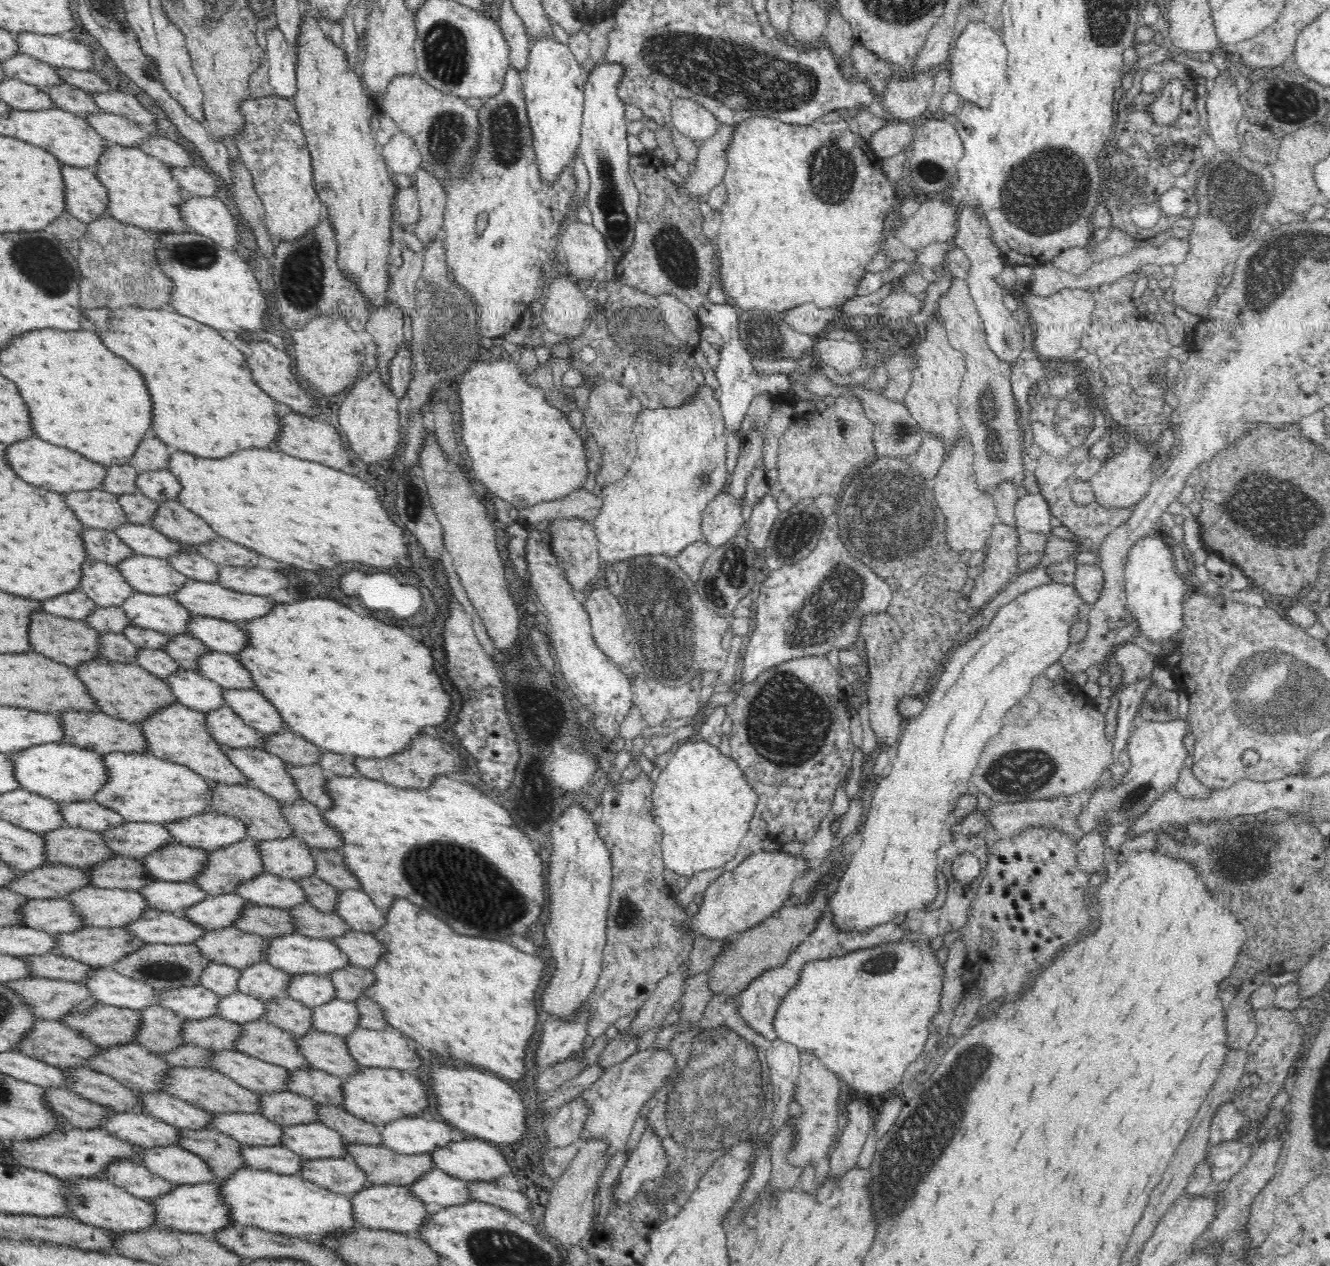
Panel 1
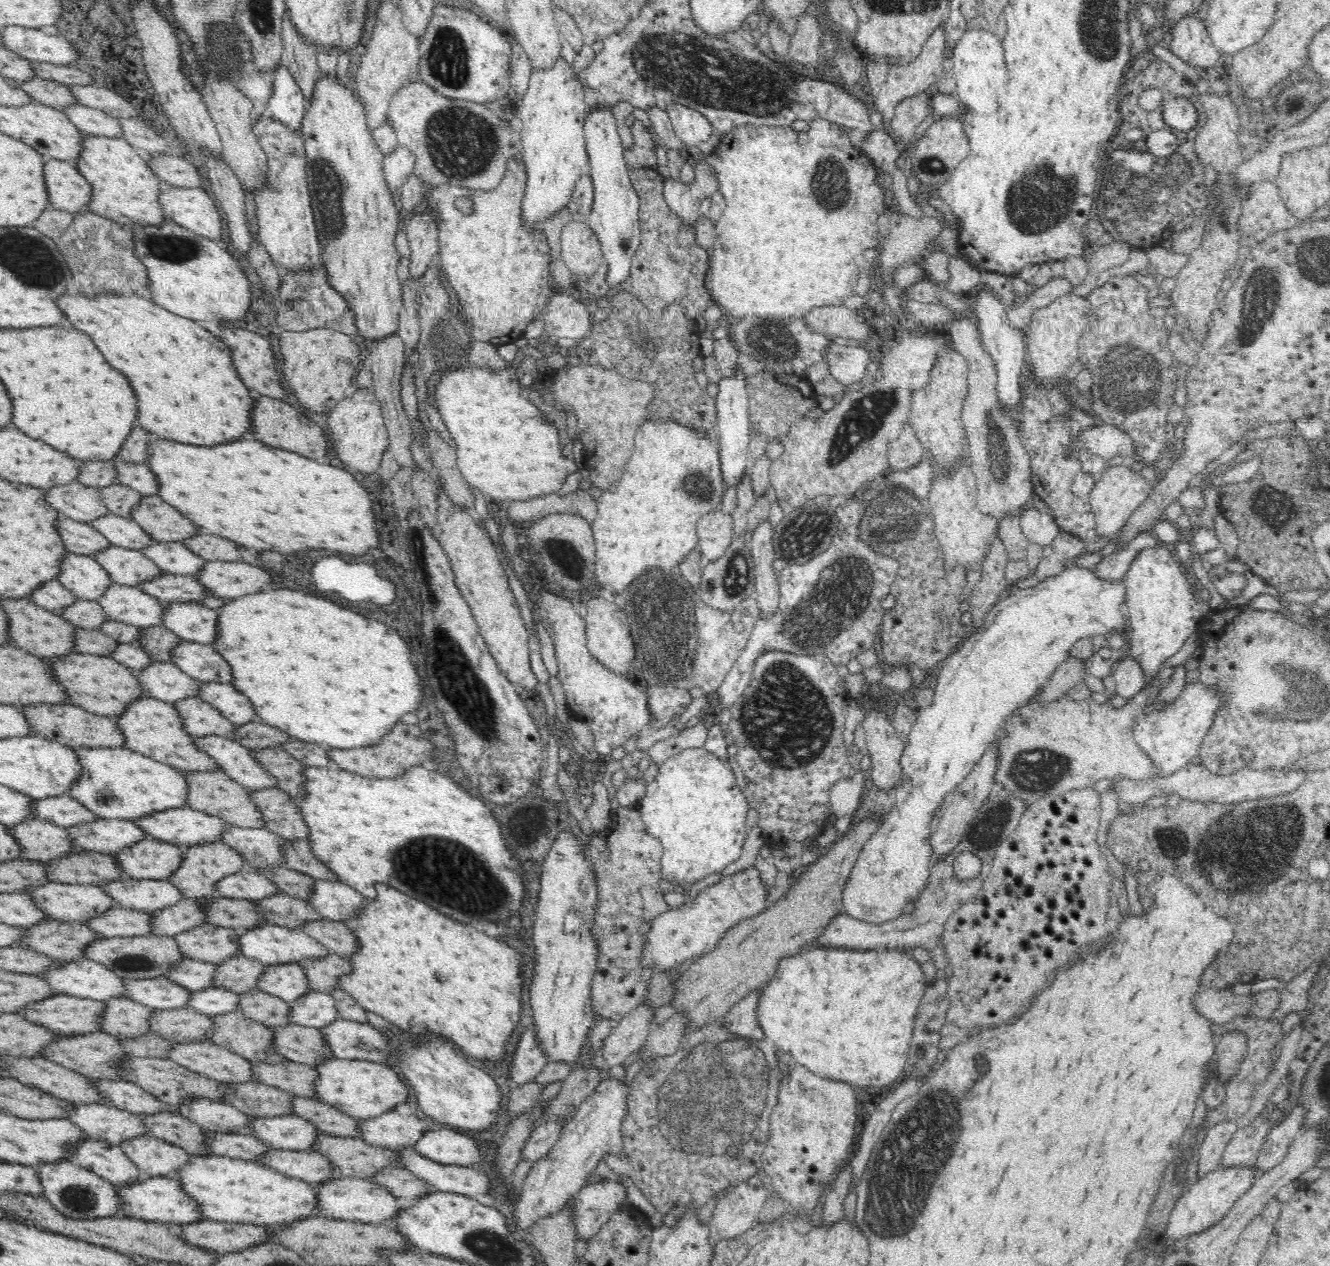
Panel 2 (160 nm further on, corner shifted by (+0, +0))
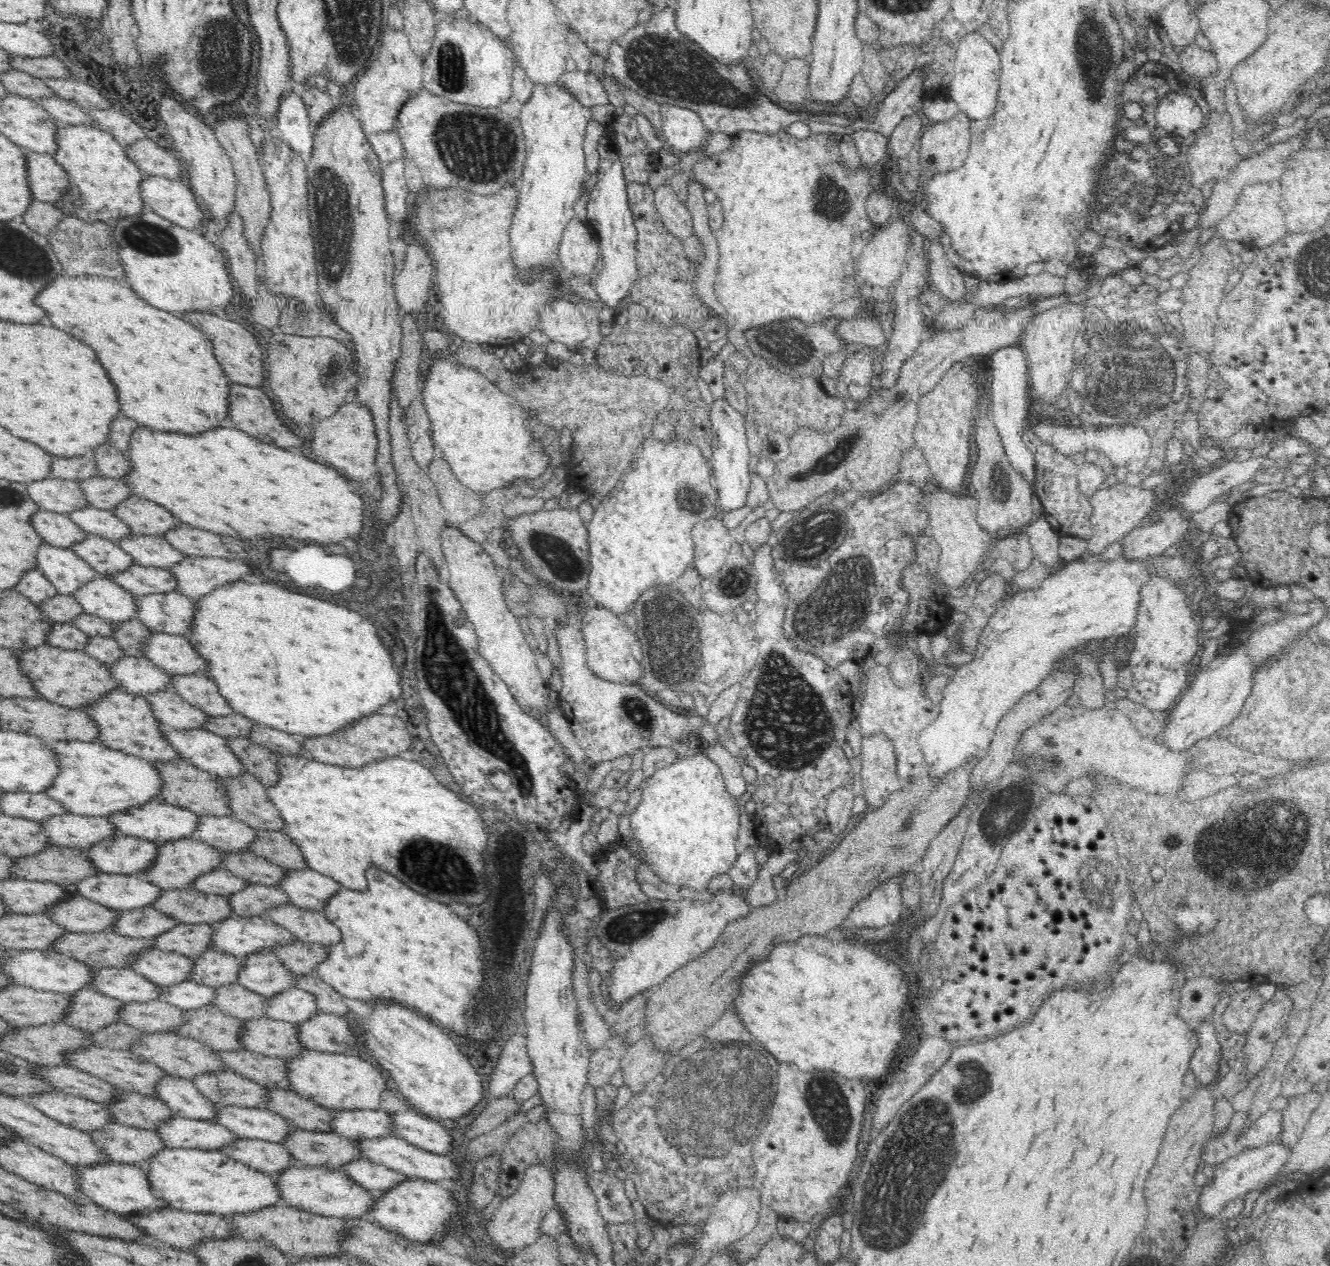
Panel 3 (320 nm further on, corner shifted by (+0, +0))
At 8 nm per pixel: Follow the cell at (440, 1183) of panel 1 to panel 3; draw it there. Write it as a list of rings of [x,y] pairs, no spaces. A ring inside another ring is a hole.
[[[362,1158],[342,1165],[339,1169],[346,1171],[350,1179],[358,1183],[362,1189],[366,1189],[372,1196],[380,1196],[384,1190],[406,1180],[404,1174]]]

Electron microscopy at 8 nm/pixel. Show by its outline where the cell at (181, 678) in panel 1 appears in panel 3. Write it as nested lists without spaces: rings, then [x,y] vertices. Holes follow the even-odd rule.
[[[120,656],[116,662],[108,664],[109,674],[118,681],[118,688],[133,695],[146,696],[158,690],[167,690],[169,676],[153,662],[142,657]]]

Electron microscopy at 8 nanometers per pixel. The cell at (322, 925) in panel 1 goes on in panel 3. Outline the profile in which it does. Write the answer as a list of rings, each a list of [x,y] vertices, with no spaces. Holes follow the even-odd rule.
[[[259,883],[247,884],[243,890],[226,896],[235,916],[266,917],[269,909],[290,902],[278,887]]]

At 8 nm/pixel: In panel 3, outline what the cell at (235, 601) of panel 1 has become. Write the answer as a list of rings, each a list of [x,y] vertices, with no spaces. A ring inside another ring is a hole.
[[[133,563],[122,572],[114,572],[114,574],[106,574],[105,576],[134,597],[156,594],[156,592],[176,591],[174,575],[163,568]]]

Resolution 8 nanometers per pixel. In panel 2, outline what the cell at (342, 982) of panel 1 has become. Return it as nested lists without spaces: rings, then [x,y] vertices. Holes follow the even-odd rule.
[[[330,952],[326,956],[306,958],[298,964],[306,973],[309,988],[323,993],[328,993],[332,988],[336,988],[338,985],[336,978],[348,974],[352,970],[352,965],[350,965],[347,957]]]

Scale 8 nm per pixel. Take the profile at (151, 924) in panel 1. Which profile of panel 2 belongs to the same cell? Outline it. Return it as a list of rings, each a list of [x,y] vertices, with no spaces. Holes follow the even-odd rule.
[[[113,907],[99,916],[84,922],[100,938],[134,937],[151,935],[150,916],[146,912]]]

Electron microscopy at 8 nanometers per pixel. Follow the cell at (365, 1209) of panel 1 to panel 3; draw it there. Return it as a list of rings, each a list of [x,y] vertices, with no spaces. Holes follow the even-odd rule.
[[[296,1164],[284,1168],[282,1172],[276,1172],[273,1177],[276,1180],[281,1203],[320,1216],[337,1217],[338,1219],[358,1218],[358,1216],[366,1216],[368,1208],[372,1206],[372,1195],[350,1179],[346,1171],[341,1169]]]

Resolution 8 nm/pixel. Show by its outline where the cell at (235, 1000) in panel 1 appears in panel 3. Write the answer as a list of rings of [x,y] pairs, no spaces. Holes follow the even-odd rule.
[[[182,980],[168,986],[158,986],[158,1000],[182,1010],[201,1008],[215,998],[214,988],[190,980]]]

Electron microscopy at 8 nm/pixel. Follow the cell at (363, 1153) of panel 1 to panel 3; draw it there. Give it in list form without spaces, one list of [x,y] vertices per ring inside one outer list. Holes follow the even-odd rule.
[[[293,1129],[280,1140],[280,1145],[301,1166],[330,1166],[339,1170],[340,1166],[362,1158],[354,1140],[330,1131]]]

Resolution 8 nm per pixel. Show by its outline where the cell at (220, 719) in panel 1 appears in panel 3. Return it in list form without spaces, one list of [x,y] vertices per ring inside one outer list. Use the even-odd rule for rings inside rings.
[[[158,690],[142,697],[150,703],[152,715],[162,727],[200,729],[208,720],[208,714],[190,705],[172,690]]]

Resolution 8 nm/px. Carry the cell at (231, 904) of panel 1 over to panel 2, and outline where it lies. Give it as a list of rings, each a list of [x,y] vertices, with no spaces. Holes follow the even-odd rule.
[[[181,899],[177,904],[149,914],[151,935],[174,937],[204,923],[201,902],[198,899]]]

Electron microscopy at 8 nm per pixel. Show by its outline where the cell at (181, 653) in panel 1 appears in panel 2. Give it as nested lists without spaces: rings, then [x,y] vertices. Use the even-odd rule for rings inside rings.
[[[162,625],[138,627],[140,636],[134,644],[148,653],[152,661],[170,661],[170,650],[182,641],[178,635],[171,633]]]

